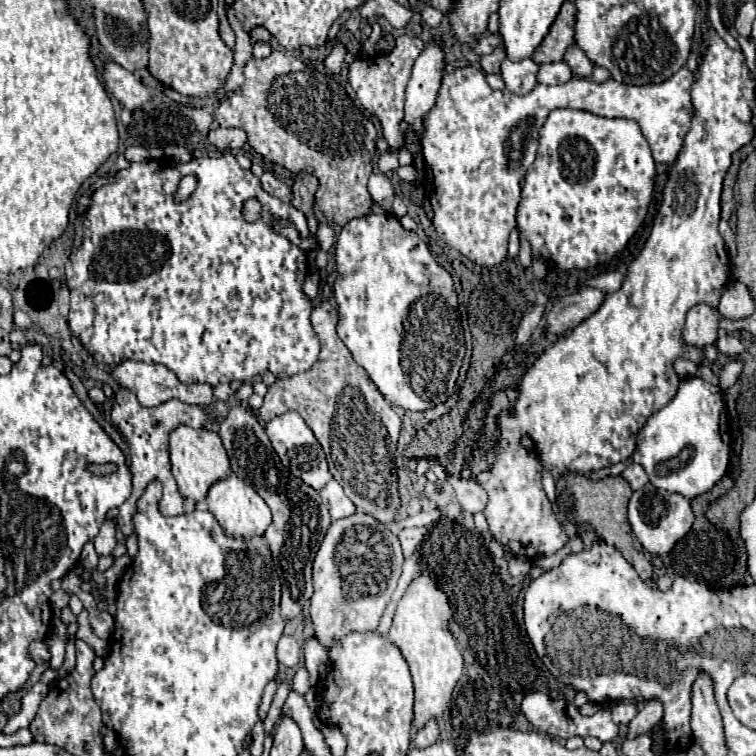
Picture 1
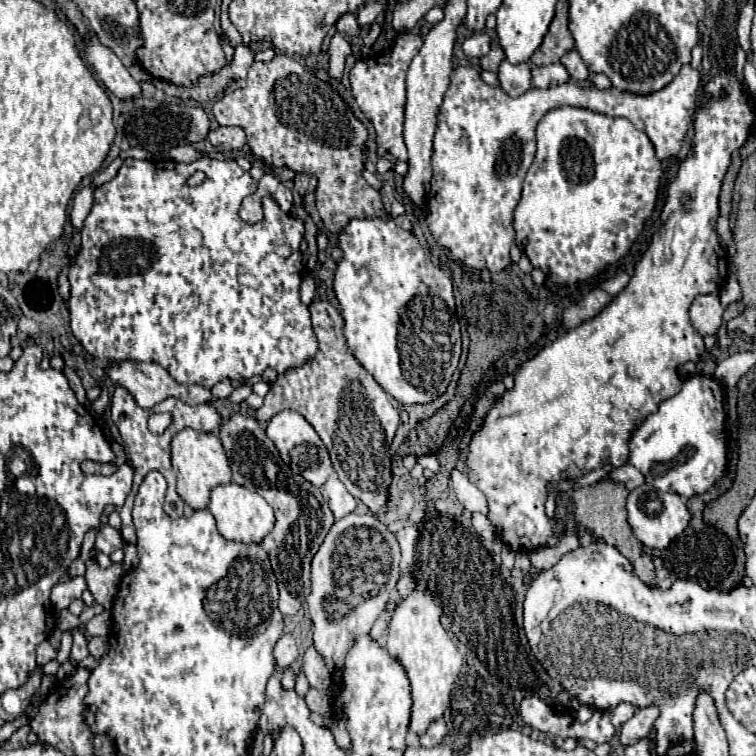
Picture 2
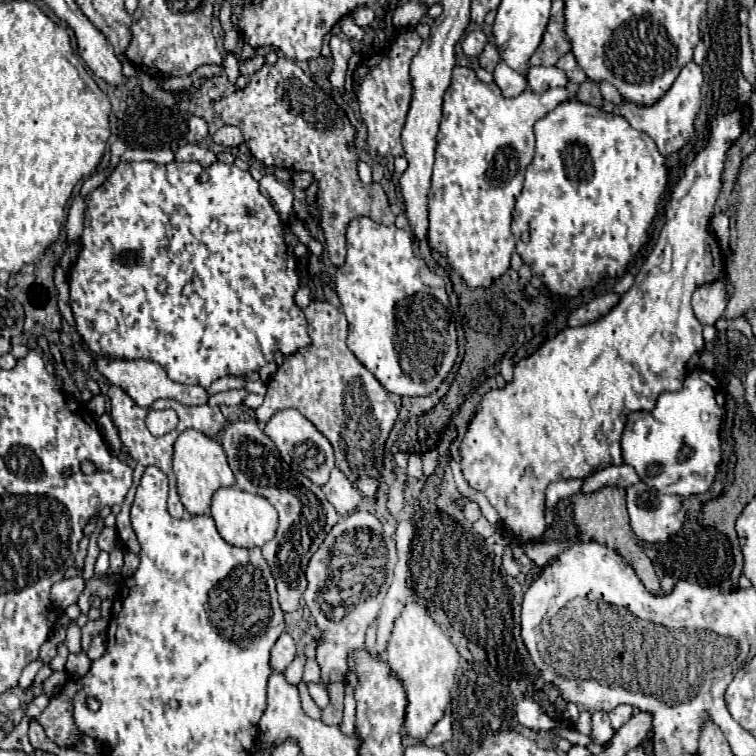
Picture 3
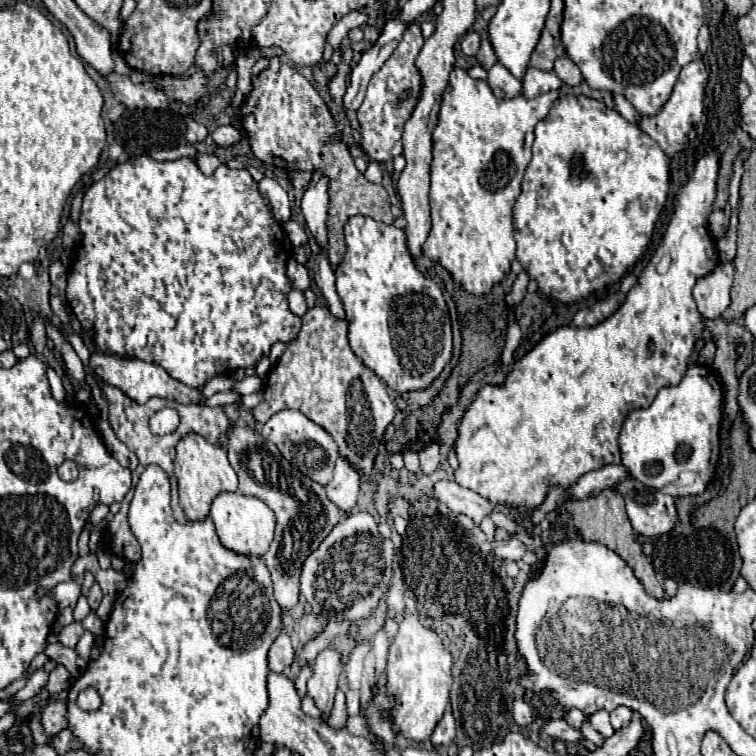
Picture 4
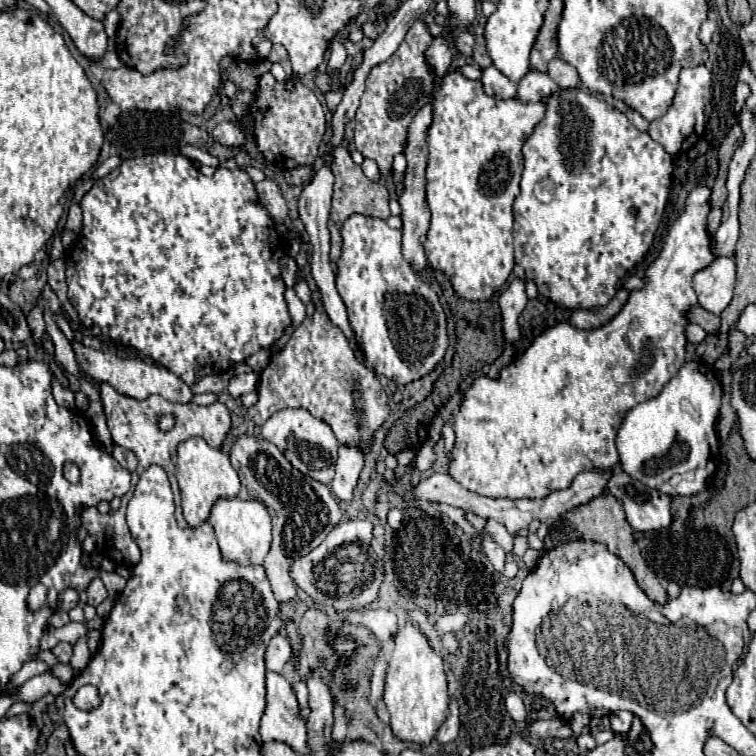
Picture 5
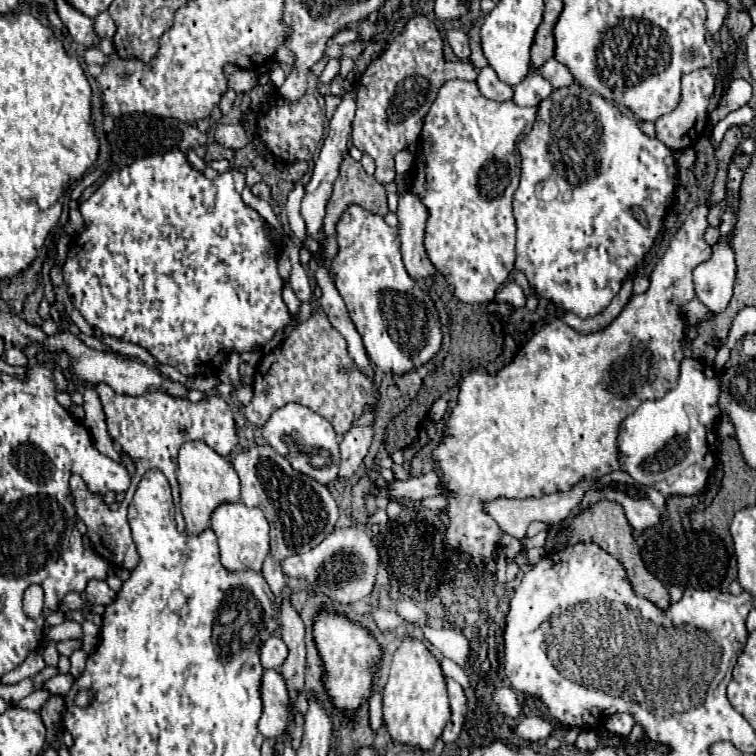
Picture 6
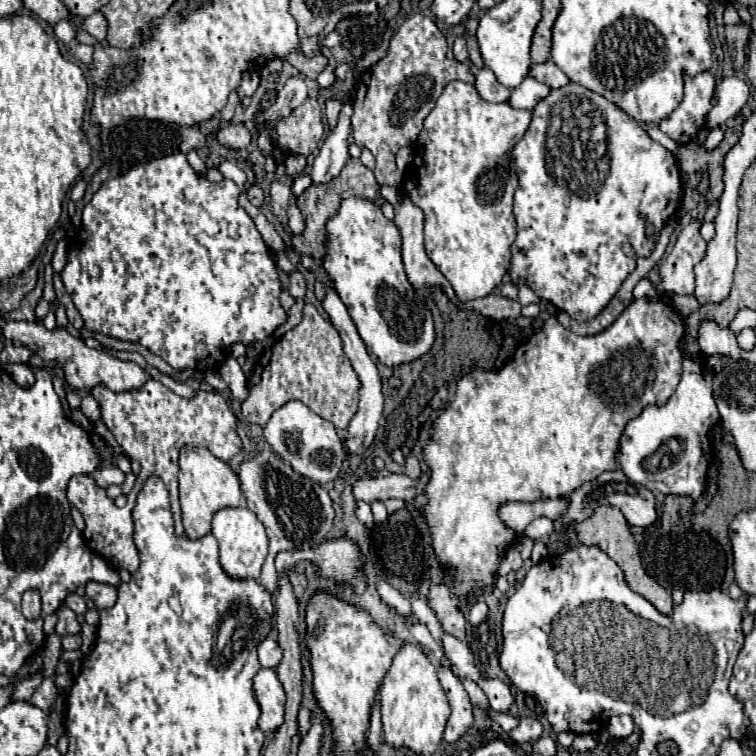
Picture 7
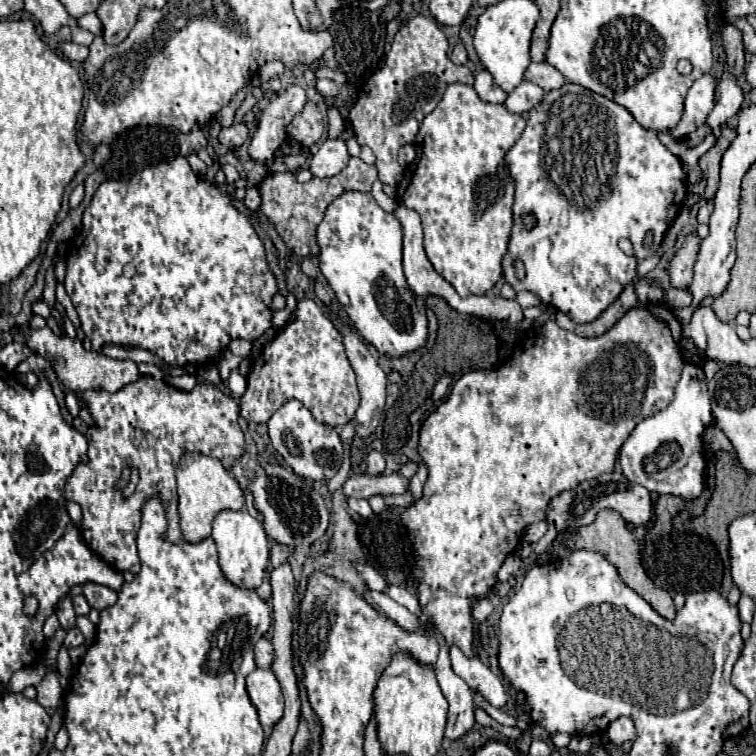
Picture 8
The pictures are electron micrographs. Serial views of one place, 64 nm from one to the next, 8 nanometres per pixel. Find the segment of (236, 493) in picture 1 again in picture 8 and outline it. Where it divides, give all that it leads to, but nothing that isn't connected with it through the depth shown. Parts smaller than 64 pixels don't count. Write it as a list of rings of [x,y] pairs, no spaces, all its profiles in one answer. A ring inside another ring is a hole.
[[[246,508],[222,510],[212,522],[212,538],[218,546],[218,558],[224,576],[236,586],[258,588],[264,578],[264,568],[270,560],[270,546],[260,520],[252,518]]]

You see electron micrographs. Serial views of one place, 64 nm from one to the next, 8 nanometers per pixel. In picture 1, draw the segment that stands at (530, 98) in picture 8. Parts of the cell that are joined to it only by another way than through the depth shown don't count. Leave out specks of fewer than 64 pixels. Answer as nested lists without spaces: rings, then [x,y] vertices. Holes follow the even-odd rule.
[[[552,62],[552,64],[542,64],[538,70],[538,82],[540,84],[564,84],[572,78],[570,66],[562,62]]]

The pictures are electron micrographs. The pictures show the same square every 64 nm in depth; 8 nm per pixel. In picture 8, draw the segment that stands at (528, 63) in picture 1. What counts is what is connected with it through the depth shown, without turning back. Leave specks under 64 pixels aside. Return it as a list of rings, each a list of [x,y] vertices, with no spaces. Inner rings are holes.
[[[480,70],[476,74],[476,82],[474,82],[474,88],[478,92],[478,96],[484,100],[484,102],[492,102],[492,104],[502,104],[506,100],[506,92],[492,80],[492,74],[488,70]]]

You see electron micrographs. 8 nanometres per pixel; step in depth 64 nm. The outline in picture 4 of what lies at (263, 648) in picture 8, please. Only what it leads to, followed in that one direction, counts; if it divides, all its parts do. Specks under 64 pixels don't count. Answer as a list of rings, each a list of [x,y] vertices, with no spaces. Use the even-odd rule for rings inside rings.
[[[282,632],[270,652],[268,652],[268,668],[272,672],[282,672],[286,666],[290,666],[294,660],[294,648],[292,648],[292,642],[290,642],[290,636],[286,632]]]

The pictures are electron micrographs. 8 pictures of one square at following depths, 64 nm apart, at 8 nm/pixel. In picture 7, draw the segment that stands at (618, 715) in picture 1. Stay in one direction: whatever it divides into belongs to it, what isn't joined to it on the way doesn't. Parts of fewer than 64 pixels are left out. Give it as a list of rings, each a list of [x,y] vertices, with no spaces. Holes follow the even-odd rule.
[[[612,716],[608,720],[608,732],[614,736],[614,738],[628,738],[634,730],[634,722],[632,722],[632,716]]]

